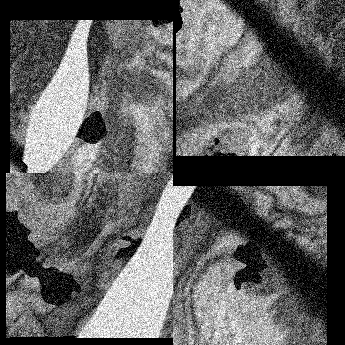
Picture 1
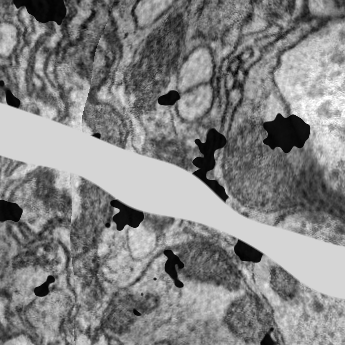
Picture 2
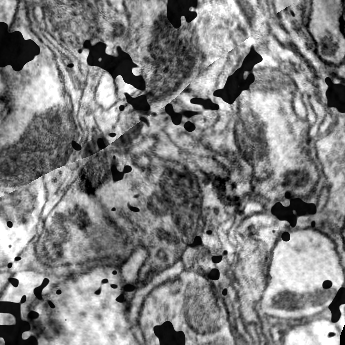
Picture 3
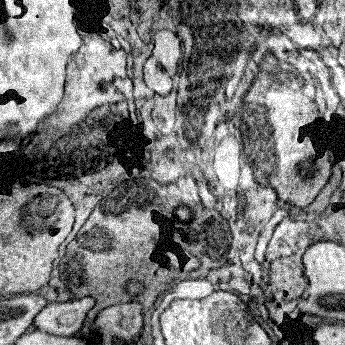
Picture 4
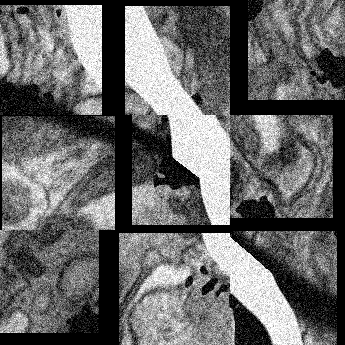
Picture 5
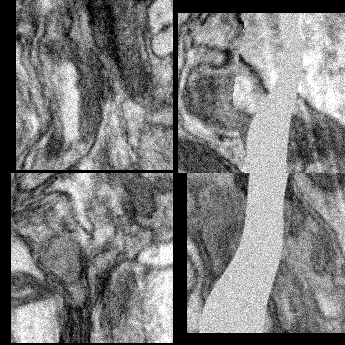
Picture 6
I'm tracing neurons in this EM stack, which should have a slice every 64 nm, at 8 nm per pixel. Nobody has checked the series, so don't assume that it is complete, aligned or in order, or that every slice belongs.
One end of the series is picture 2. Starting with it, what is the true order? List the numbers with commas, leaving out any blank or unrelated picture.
2, 5, 6, 4, 1, 3

